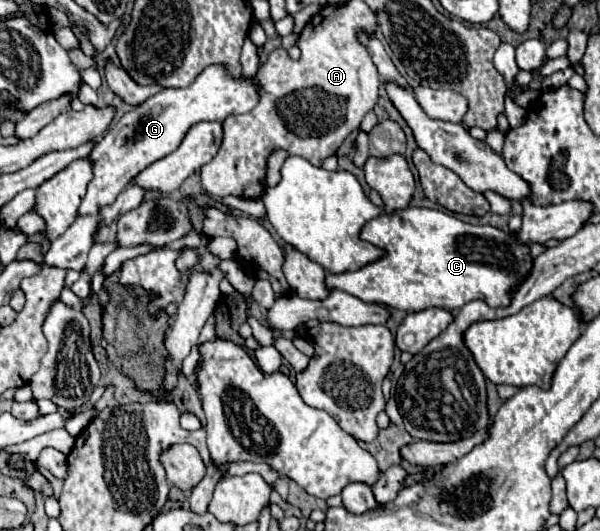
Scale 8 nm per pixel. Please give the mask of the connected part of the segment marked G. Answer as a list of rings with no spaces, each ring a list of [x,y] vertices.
[[[212,64],[204,68],[188,88],[166,88],[150,96],[146,102],[124,114],[116,126],[94,146],[90,154],[94,162],[94,178],[88,184],[88,192],[78,214],[96,214],[102,206],[112,204],[120,190],[124,190],[136,174],[140,174],[152,162],[174,152],[194,124],[222,122],[226,116],[250,112],[254,104],[258,104],[256,76],[236,78],[226,70],[224,64]]]

